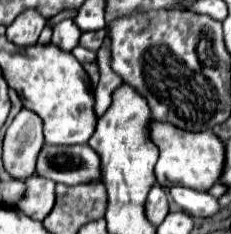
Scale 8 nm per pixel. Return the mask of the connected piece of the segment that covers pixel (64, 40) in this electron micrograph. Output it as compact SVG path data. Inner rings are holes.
M62 20L60 24L54 26L54 34L52 34L52 44L56 44L60 50L70 52L74 46L78 46L78 38L80 38L80 28L76 28L74 20Z

